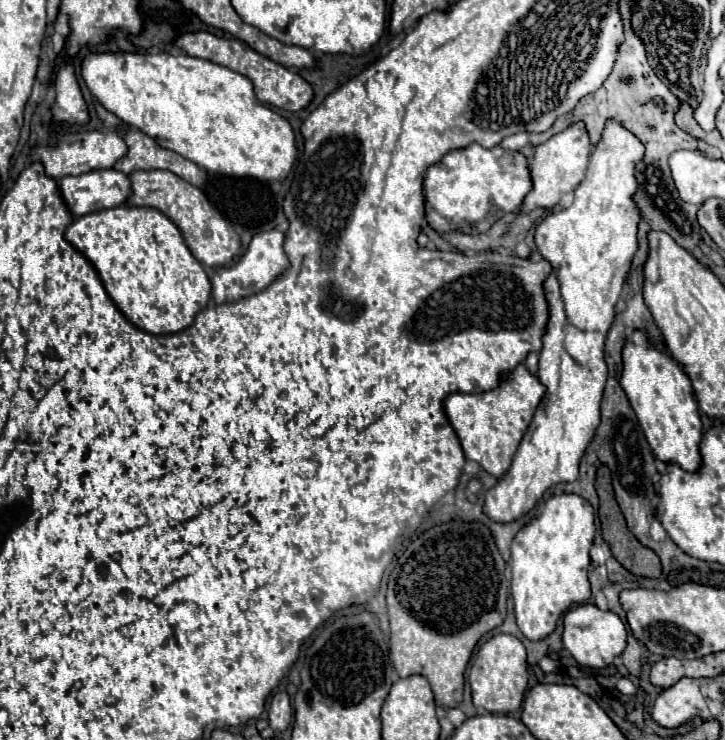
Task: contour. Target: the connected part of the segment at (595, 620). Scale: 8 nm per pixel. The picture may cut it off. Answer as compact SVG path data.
M578 604L564 614L562 642L564 648L576 658L578 664L590 668L604 668L612 664L612 660L620 656L622 650L626 648L626 626L612 612L602 612L594 604Z

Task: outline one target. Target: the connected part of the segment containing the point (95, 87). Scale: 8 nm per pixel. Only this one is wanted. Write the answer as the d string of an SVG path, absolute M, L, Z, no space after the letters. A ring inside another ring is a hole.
M90 52L82 58L82 78L88 86L88 90L92 92L92 96L112 114L116 114L122 122L126 122L128 126L132 128L138 128L140 132L152 136L158 144L164 144L164 148L172 148L172 152L192 160L194 164L200 164L200 168L208 170L208 172L216 172L216 174L224 174L224 176L238 176L238 178L244 178L244 176L250 176L250 178L256 178L256 180L284 180L296 160L296 154L298 154L298 148L296 148L296 140L294 140L294 132L292 132L292 126L288 124L288 120L284 120L282 116L278 116L276 112L272 112L270 108L262 106L256 96L254 96L254 90L252 90L252 82L226 68L226 66L220 66L220 64L214 64L210 60L204 60L204 58L194 58L194 56L188 56L188 54L182 54L182 56L172 56L172 54L166 54L166 52L158 52L158 54L148 54L148 52Z

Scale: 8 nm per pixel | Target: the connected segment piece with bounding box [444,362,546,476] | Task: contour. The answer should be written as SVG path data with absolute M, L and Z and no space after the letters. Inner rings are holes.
M520 362L510 374L500 378L500 384L496 388L492 388L492 390L488 390L484 394L450 394L444 400L444 412L446 412L454 432L460 438L464 456L468 460L478 462L488 474L502 476L510 468L512 456L514 456L514 452L516 452L516 448L518 448L518 444L520 444L520 440L522 440L532 416L534 416L536 406L544 398L544 392L546 392L546 388L538 382L538 376L530 374L530 370Z

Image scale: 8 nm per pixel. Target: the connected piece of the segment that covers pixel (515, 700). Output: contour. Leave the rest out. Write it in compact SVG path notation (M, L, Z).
M496 634L486 640L476 652L468 680L476 708L486 708L492 714L518 710L528 688L528 662L522 642L510 634Z

